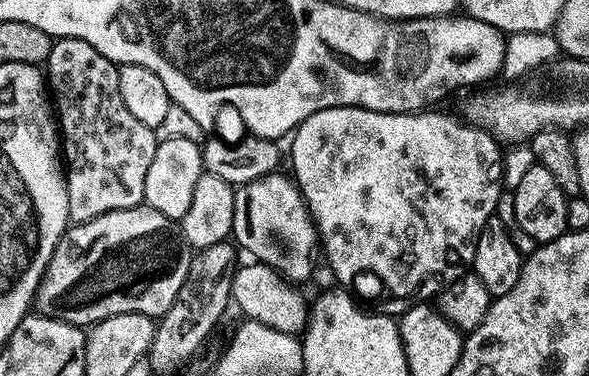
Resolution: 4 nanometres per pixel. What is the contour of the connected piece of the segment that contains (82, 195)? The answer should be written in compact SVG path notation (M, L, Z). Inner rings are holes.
M61 38L52 45L45 63L45 81L53 99L57 126L61 131L61 154L65 159L65 177L69 196L70 221L78 224L97 216L105 216L114 210L128 210L143 202L145 175L155 155L155 132L141 124L133 112L125 106L121 96L119 66L110 62L93 44L85 44L80 38Z

